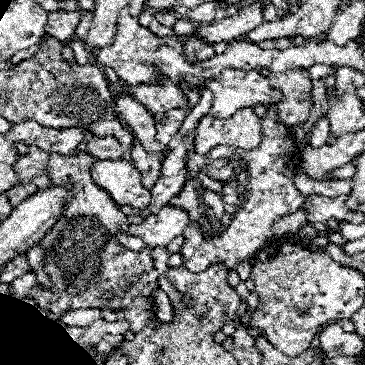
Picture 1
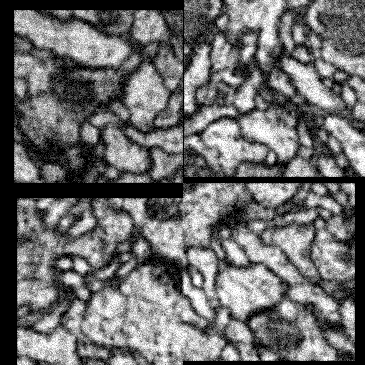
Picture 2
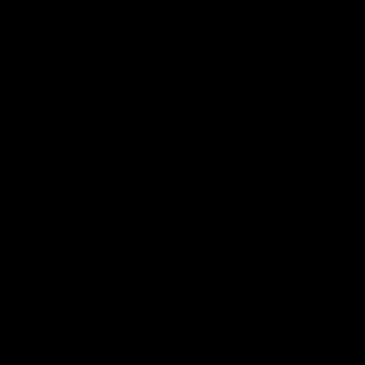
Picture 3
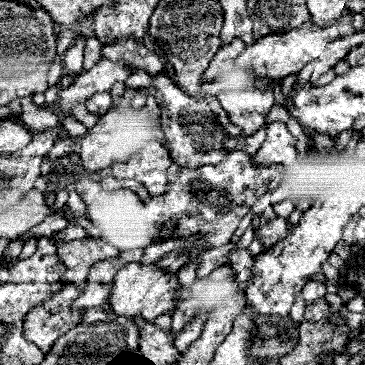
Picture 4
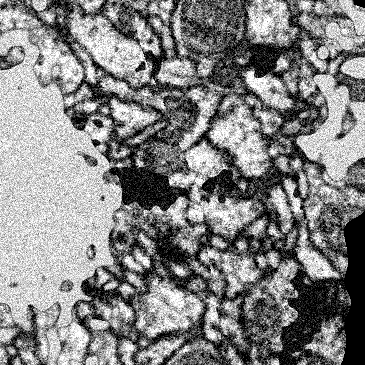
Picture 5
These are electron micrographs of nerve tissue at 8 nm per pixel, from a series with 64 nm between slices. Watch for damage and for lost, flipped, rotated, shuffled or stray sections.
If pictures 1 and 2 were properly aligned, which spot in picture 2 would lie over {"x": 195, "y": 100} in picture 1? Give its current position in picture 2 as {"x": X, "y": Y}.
{"x": 243, "y": 105}

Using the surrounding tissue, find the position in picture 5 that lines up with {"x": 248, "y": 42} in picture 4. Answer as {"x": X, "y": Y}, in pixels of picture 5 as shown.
{"x": 145, "y": 19}

